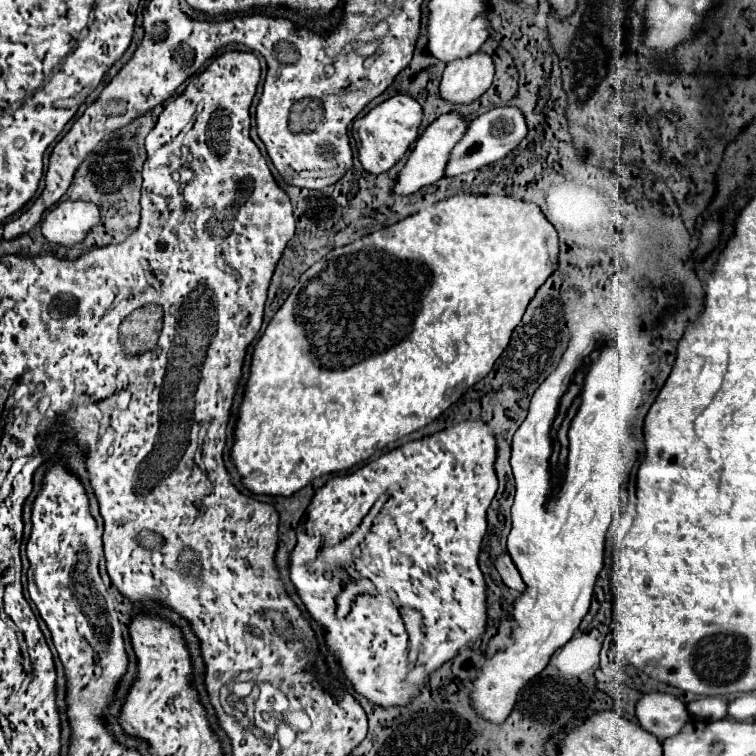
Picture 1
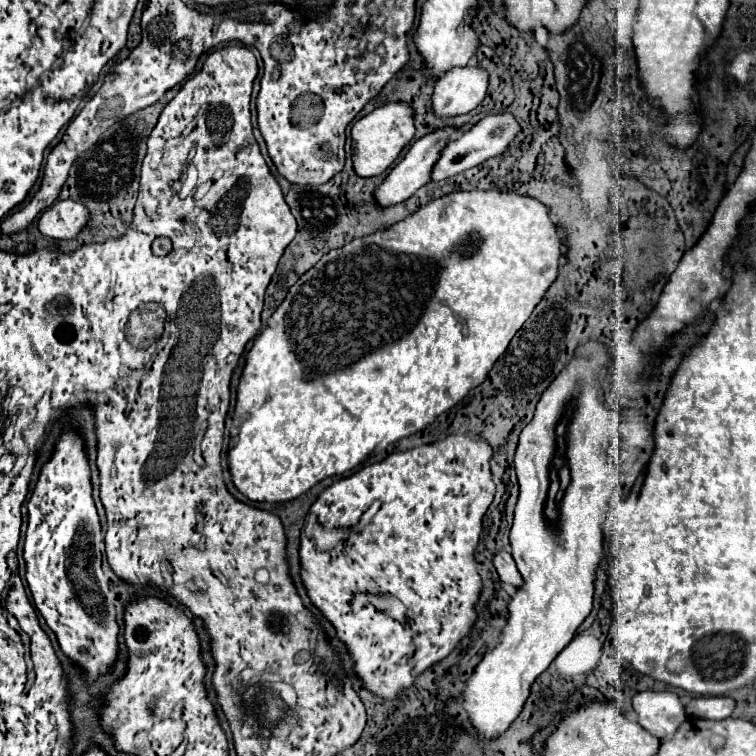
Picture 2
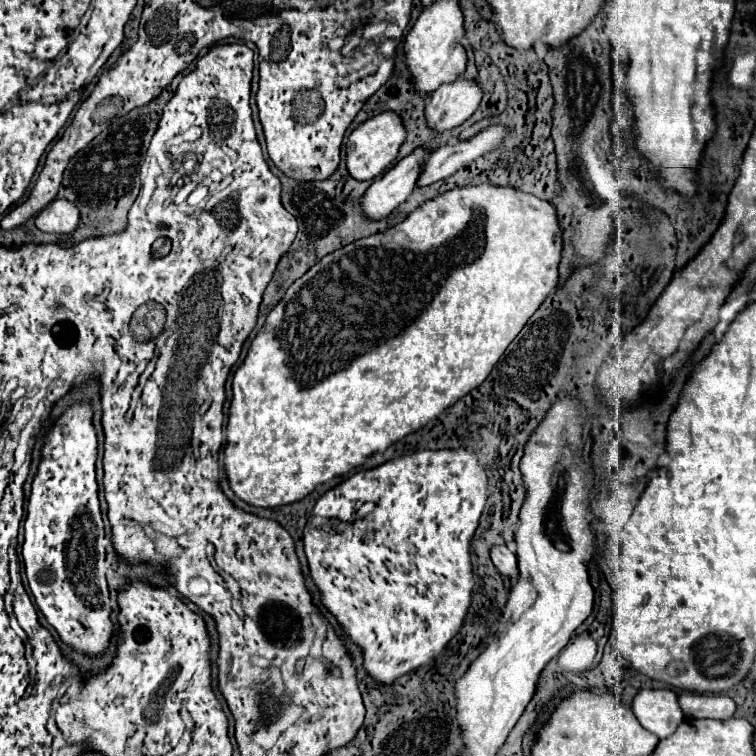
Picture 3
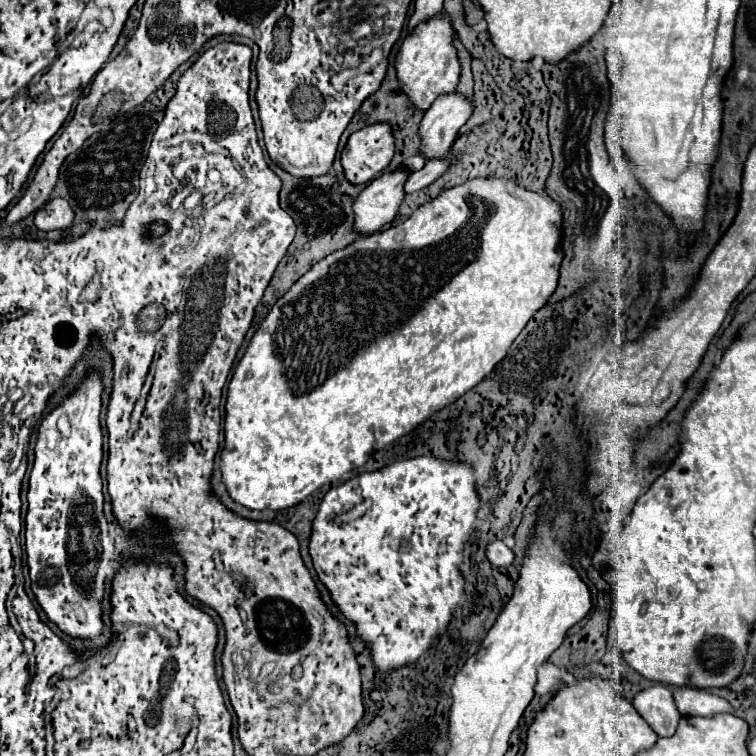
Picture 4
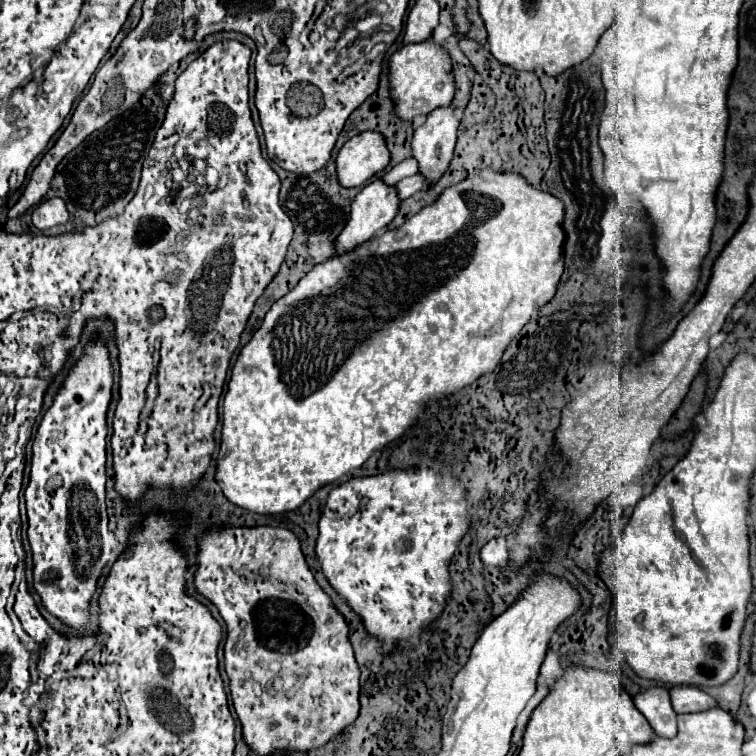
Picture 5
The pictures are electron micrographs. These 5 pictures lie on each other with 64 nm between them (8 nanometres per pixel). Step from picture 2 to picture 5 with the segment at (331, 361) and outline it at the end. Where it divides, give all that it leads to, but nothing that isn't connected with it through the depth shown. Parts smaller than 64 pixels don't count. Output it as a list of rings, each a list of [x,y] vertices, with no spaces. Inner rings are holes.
[[[482,170],[474,176],[468,176],[466,180],[462,180],[460,184],[454,184],[450,188],[446,188],[434,204],[430,206],[424,206],[418,214],[414,214],[410,220],[406,220],[400,228],[396,230],[388,230],[384,232],[382,236],[376,236],[372,240],[368,240],[366,244],[362,244],[360,248],[356,248],[354,252],[348,252],[346,256],[334,256],[318,266],[314,266],[300,282],[296,288],[292,288],[284,298],[280,298],[270,310],[268,314],[264,316],[264,322],[262,326],[254,332],[252,340],[242,348],[234,368],[232,368],[232,376],[230,376],[230,382],[228,382],[228,392],[224,396],[224,416],[222,416],[222,438],[220,438],[220,452],[218,452],[218,462],[216,462],[216,482],[218,486],[222,488],[224,496],[240,506],[240,508],[246,508],[250,512],[256,512],[256,514],[280,514],[280,512],[288,512],[288,510],[296,510],[300,504],[304,504],[318,488],[322,488],[324,484],[330,484],[334,480],[338,480],[340,476],[344,476],[346,472],[354,470],[354,468],[360,468],[368,456],[378,450],[378,446],[386,446],[388,442],[396,440],[408,426],[414,424],[414,420],[418,418],[420,410],[432,400],[432,398],[442,398],[442,396],[448,396],[448,394],[454,394],[458,390],[462,390],[464,386],[472,384],[474,380],[478,380],[482,374],[486,372],[492,372],[492,368],[500,362],[500,356],[504,354],[506,346],[510,344],[510,340],[532,320],[532,316],[552,300],[552,296],[556,294],[556,288],[558,288],[558,282],[560,282],[560,276],[564,272],[564,258],[562,258],[562,244],[564,244],[564,230],[562,230],[562,220],[564,220],[564,204],[560,204],[560,200],[556,200],[556,196],[544,192],[544,190],[538,190],[534,188],[532,184],[526,182],[524,176],[516,174],[516,172],[496,172],[496,170]]]

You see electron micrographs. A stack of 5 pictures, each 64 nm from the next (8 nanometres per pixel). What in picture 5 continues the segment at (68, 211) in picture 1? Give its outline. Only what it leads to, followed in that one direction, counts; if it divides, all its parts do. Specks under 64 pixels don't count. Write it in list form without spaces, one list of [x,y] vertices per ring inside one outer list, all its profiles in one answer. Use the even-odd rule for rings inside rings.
[[[46,198],[32,212],[32,224],[40,230],[52,228],[56,224],[64,224],[66,220],[68,220],[68,210],[64,200],[60,198]]]

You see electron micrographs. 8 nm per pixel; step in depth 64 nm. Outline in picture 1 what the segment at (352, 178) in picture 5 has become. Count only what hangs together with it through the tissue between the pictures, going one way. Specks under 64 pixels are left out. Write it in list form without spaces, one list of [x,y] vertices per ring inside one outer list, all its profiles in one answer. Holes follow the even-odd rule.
[[[396,94],[390,100],[382,102],[380,106],[372,108],[366,116],[356,120],[352,128],[358,132],[358,160],[368,174],[382,174],[392,168],[406,150],[418,138],[418,126],[422,122],[422,106],[406,94]]]

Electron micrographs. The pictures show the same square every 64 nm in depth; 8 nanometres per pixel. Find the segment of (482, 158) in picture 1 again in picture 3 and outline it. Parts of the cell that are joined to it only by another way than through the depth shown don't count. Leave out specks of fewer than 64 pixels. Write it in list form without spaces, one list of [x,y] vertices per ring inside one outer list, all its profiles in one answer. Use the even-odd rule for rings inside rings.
[[[496,124],[496,126],[484,128],[478,136],[474,136],[466,142],[444,144],[444,146],[436,148],[426,158],[416,186],[430,186],[434,182],[454,174],[456,170],[464,168],[468,162],[494,150],[504,140],[504,136],[506,136],[506,128]]]

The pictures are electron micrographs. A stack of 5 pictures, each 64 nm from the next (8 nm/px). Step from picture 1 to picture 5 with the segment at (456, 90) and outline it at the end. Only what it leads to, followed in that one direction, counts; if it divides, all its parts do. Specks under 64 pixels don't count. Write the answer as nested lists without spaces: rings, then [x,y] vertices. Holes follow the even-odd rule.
[[[444,106],[430,112],[426,122],[414,130],[412,156],[418,162],[418,172],[426,178],[426,190],[448,170],[458,126],[460,120],[456,118],[454,108]]]

